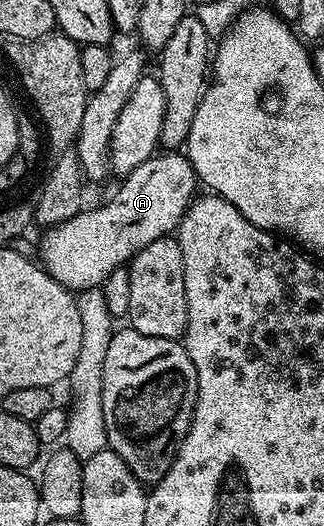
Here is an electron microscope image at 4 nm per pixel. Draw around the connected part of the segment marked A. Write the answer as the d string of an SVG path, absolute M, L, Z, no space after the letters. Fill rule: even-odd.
M162 151L149 157L140 167L121 178L122 186L111 195L110 201L103 203L99 209L83 208L72 219L59 225L49 226L38 245L40 264L62 286L71 291L81 291L101 286L103 281L112 275L112 271L123 268L131 257L135 257L148 243L156 243L156 239L171 236L186 214L186 208L196 196L200 182L194 168L190 166L190 158L178 151Z

